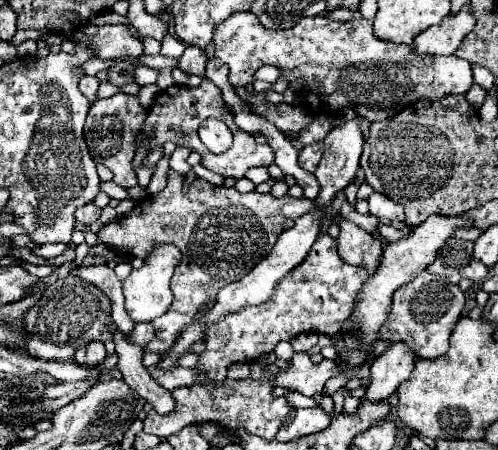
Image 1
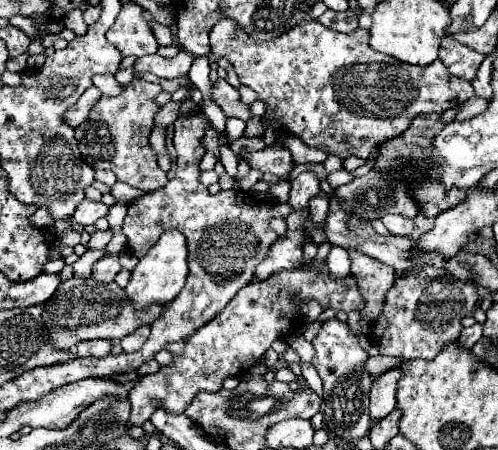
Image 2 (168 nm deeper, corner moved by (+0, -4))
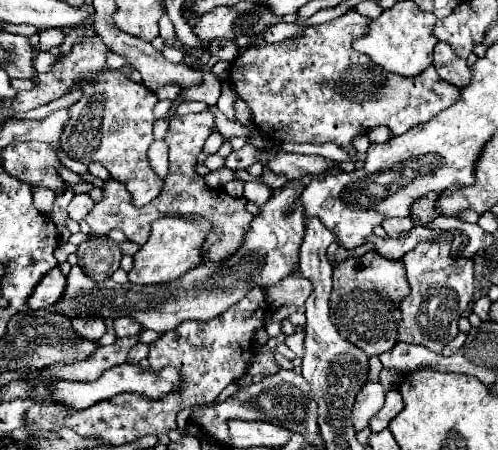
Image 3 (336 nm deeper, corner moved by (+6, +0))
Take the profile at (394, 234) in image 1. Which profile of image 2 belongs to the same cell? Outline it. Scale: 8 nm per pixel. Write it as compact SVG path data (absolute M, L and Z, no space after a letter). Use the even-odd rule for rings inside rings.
M419 213L414 220L415 228L409 236L405 236L405 238L411 238L411 240L417 240L421 234L425 234L425 232L433 226L433 220L431 220L431 218L425 218L421 213Z

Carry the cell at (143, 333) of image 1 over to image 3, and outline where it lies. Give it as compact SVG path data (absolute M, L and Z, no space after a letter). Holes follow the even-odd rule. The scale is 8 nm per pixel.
M117 318L115 320L115 334L117 338L125 338L125 336L135 336L141 332L141 324L133 318Z

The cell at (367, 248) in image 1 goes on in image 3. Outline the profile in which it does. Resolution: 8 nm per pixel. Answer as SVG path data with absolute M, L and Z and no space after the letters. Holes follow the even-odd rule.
M375 252L363 254L355 266L359 268L333 268L331 320L345 340L361 348L367 356L379 356L397 344L397 328L401 324L399 304L409 296L405 266L401 260L387 260Z

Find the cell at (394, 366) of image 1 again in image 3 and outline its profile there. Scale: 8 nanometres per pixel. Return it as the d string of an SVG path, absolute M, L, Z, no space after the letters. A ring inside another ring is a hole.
M367 382L361 388L361 394L357 394L353 404L353 414L351 414L355 432L367 428L369 420L381 410L383 402L385 402L385 390L379 382Z

